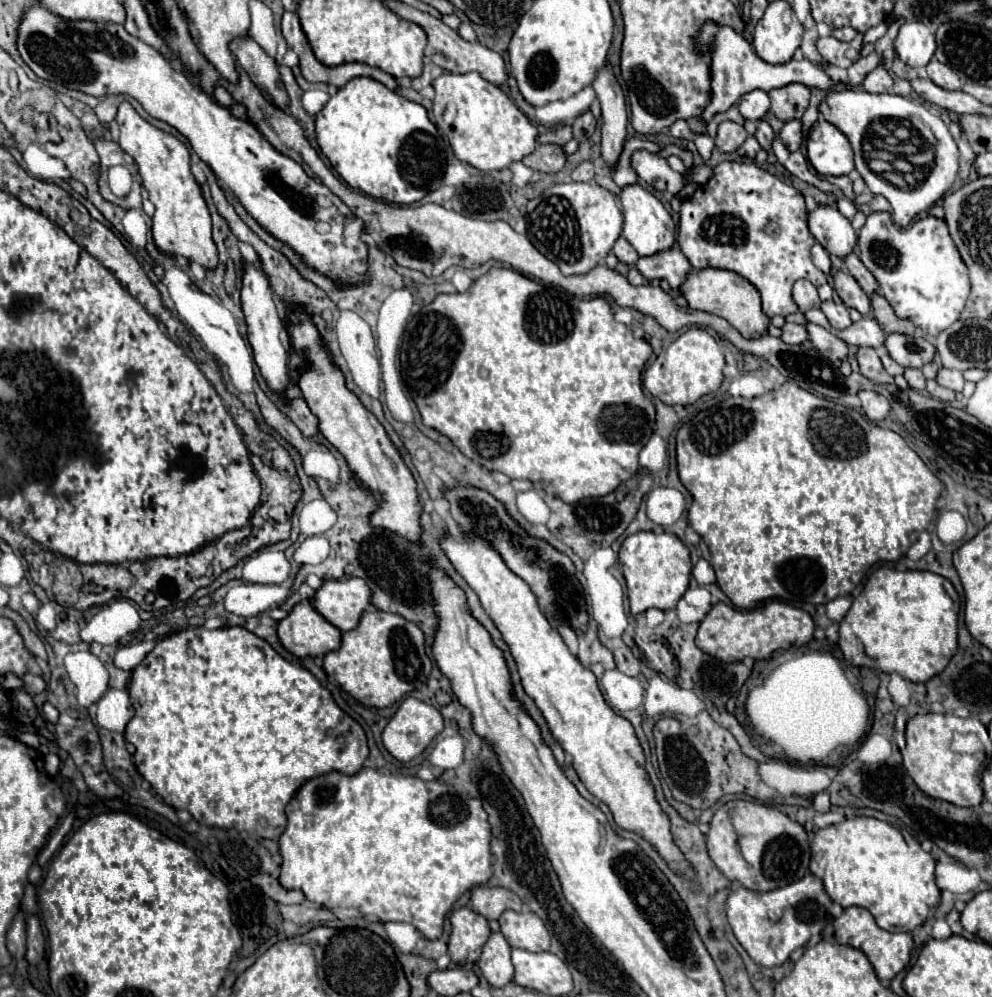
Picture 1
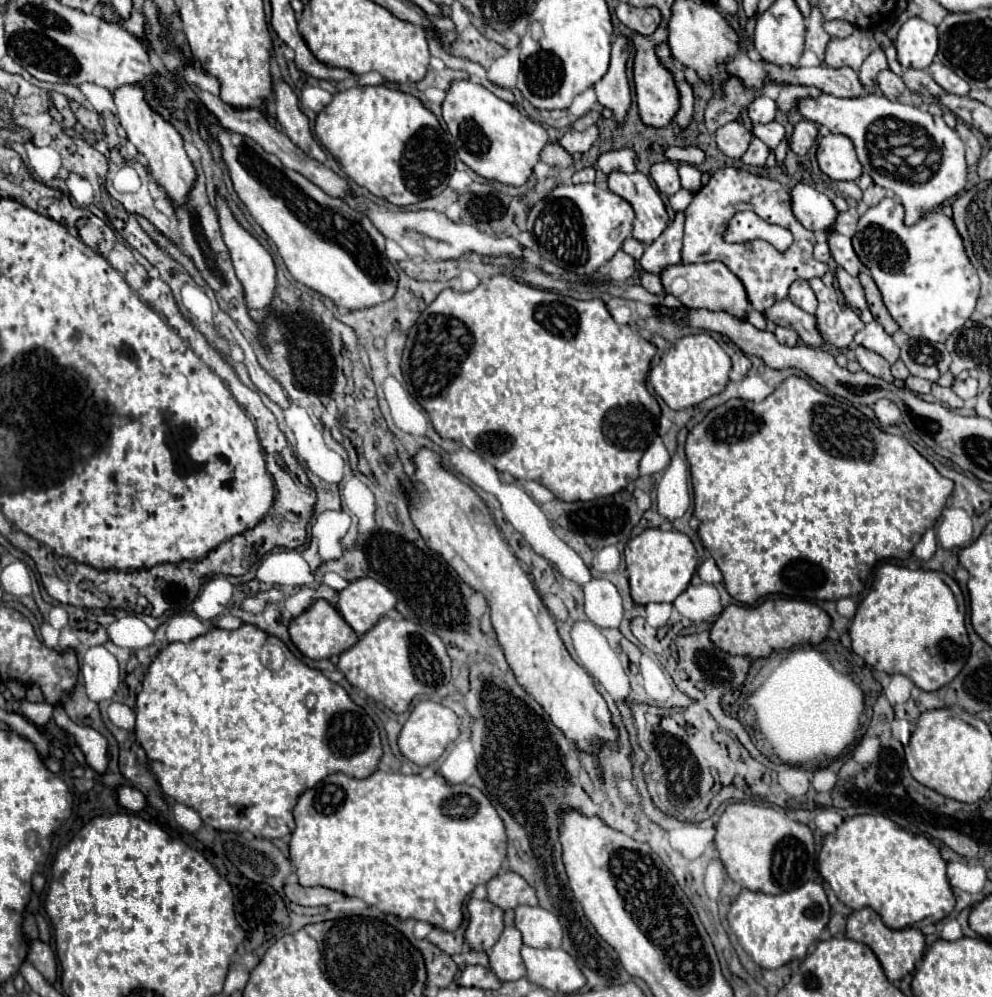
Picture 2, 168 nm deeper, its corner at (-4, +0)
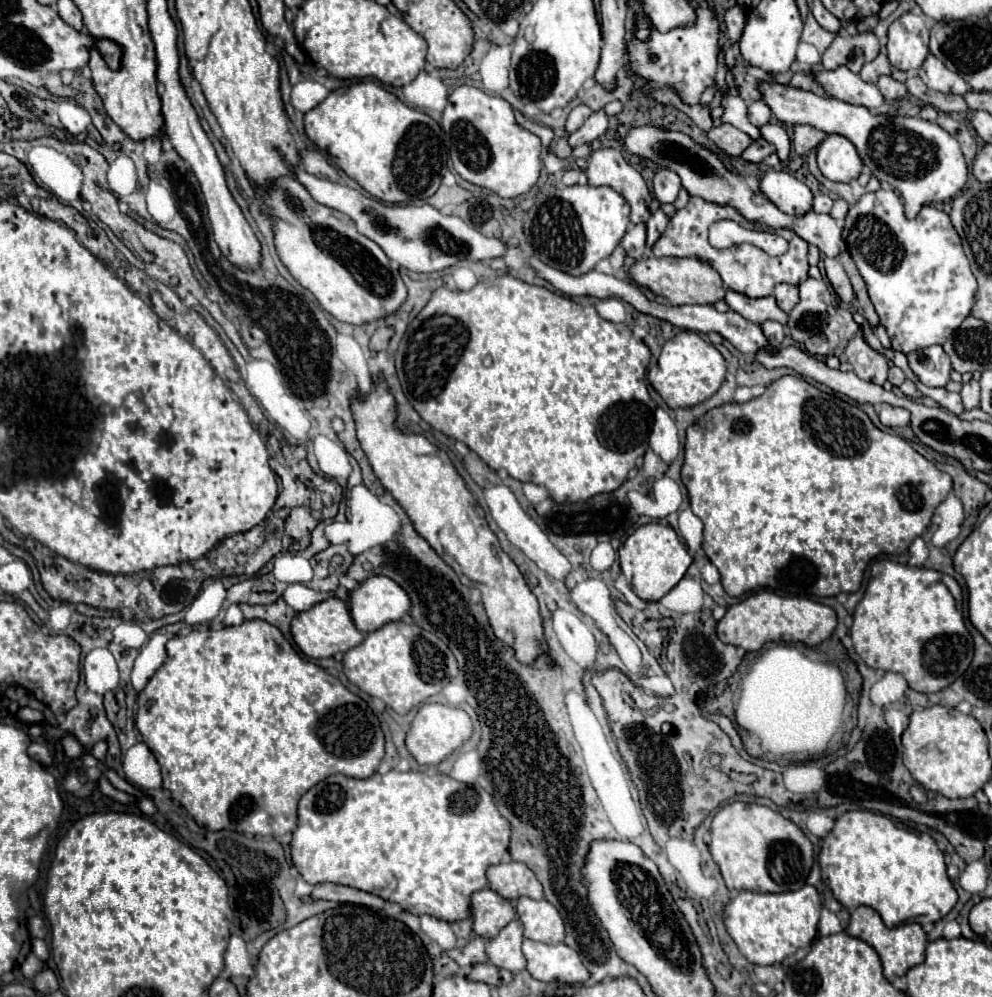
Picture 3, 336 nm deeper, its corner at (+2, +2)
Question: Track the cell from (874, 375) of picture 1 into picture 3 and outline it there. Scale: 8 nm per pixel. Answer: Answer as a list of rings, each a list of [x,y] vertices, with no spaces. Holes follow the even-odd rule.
[[[856,334],[848,342],[846,358],[854,366],[854,372],[858,378],[876,382],[880,386],[886,382],[886,374],[888,374],[886,358],[882,354],[878,354],[876,350],[870,350],[870,346],[866,346],[866,342],[862,342],[860,334]]]

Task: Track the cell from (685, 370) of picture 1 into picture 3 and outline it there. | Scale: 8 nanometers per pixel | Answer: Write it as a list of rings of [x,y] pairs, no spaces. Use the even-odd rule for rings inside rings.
[[[682,330],[674,338],[670,338],[658,356],[656,368],[648,372],[648,380],[652,388],[662,396],[662,400],[670,408],[688,408],[708,400],[720,388],[726,374],[726,360],[724,356],[706,342],[700,334]]]

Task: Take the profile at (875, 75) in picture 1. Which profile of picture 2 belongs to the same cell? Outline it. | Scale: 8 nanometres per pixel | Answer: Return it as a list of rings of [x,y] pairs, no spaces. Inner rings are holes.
[[[882,70],[880,72],[880,76],[878,76],[878,88],[882,90],[882,94],[886,98],[896,98],[896,96],[900,96],[906,90],[902,78],[896,76],[892,70]]]

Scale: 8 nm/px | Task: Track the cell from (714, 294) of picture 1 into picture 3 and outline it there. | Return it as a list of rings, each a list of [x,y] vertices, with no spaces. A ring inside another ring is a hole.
[[[646,256],[638,260],[630,268],[630,276],[638,286],[650,288],[656,296],[664,296],[672,306],[680,304],[716,304],[726,296],[724,282],[720,274],[702,260],[696,258],[656,258],[656,256]]]

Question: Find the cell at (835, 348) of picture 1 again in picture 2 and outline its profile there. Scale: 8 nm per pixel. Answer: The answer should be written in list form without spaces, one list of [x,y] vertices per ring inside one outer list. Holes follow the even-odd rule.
[[[788,298],[776,302],[772,308],[768,308],[768,312],[762,312],[762,316],[766,320],[772,320],[778,326],[784,328],[792,328],[808,346],[822,346],[824,340],[816,328],[816,318],[804,310],[800,310],[798,306],[794,306]]]

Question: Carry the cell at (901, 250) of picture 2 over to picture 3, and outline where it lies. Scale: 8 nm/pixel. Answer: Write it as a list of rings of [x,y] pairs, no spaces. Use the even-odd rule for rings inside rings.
[[[894,190],[870,192],[850,208],[844,242],[866,280],[880,324],[888,326],[894,350],[908,354],[922,346],[944,344],[970,314],[976,278],[946,212],[924,206],[916,220],[908,220]]]

